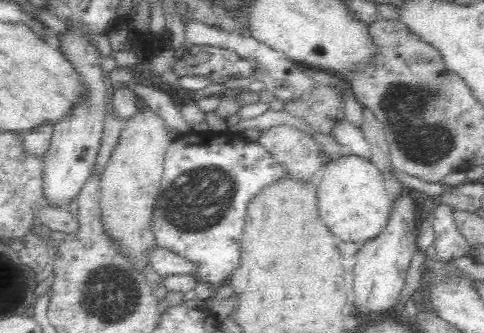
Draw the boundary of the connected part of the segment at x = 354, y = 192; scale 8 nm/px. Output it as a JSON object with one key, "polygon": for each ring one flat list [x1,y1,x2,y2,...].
{"polygon":[[341,153,343,157,327,163,323,167,321,179,317,185,317,207,321,221,339,235,343,241,352,241,361,245,367,239,375,237,389,219,389,207,392,196,387,189,385,174,363,155]]}

